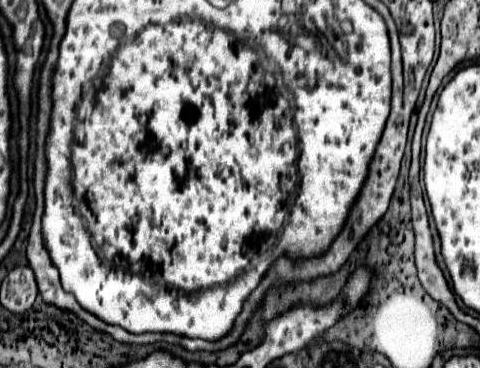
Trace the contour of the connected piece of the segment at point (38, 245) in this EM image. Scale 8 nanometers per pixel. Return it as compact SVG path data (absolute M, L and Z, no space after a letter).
M38 207L38 215L34 215L34 223L30 229L30 239L28 239L28 261L36 275L40 295L44 297L46 303L52 303L62 309L70 309L72 313L76 313L80 319L86 321L86 309L82 309L80 303L76 301L76 297L60 285L58 269L54 267L50 253L44 245L42 215L44 215L44 211L42 211L42 207Z

